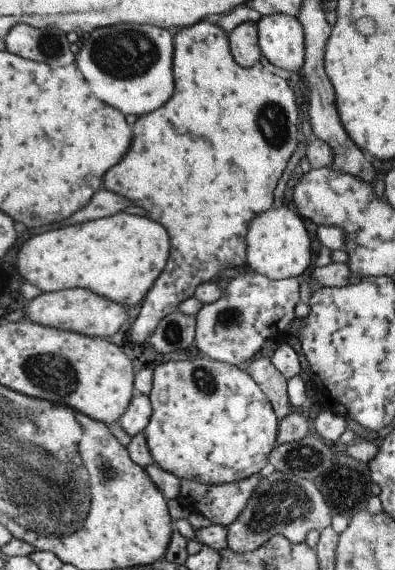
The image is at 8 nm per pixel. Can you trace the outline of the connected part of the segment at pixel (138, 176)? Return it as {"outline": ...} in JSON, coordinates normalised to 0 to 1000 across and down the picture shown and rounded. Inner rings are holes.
{"outline":[[[509,37],[489,47],[458,51],[443,65],[441,102],[438,102],[438,132],[443,132],[443,163],[438,170],[397,195],[362,202],[347,209],[347,216],[337,219],[337,247],[332,258],[322,265],[322,272],[306,279],[306,286],[278,293],[276,300],[261,309],[261,321],[276,335],[291,335],[332,353],[342,353],[342,360],[362,363],[377,370],[377,381],[397,391],[408,391],[423,405],[428,405],[430,439],[420,467],[413,470],[408,482],[392,491],[385,505],[370,514],[367,528],[352,542],[352,553],[337,567],[332,567],[329,591],[324,598],[334,598],[334,607],[357,605],[372,600],[377,589],[395,579],[403,565],[430,549],[448,547],[448,537],[463,526],[491,519],[499,502],[514,495],[529,495],[549,489],[549,479],[570,477],[597,467],[615,465],[623,458],[623,412],[630,393],[661,374],[681,370],[691,365],[691,335],[706,321],[727,284],[752,254],[762,249],[762,225],[757,219],[757,198],[752,196],[752,177],[742,156],[727,147],[727,140],[696,132],[676,123],[661,109],[651,109],[635,118],[610,118],[590,100],[582,88],[582,72],[567,51],[549,51],[549,44],[529,40],[529,37]]]}

